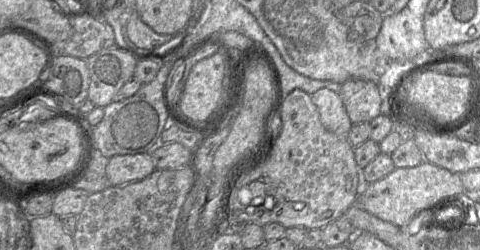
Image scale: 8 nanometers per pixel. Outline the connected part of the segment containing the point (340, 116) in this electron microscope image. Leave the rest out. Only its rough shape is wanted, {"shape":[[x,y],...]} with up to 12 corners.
{"shape":[[339,94],[310,96],[323,126],[347,137],[353,123]]}

